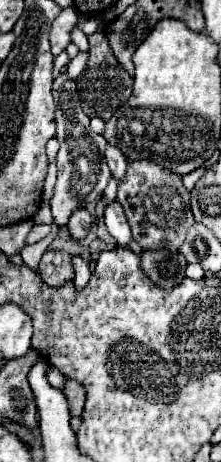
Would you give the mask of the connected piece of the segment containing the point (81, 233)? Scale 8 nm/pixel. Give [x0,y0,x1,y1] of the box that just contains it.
[68,210,92,240]

